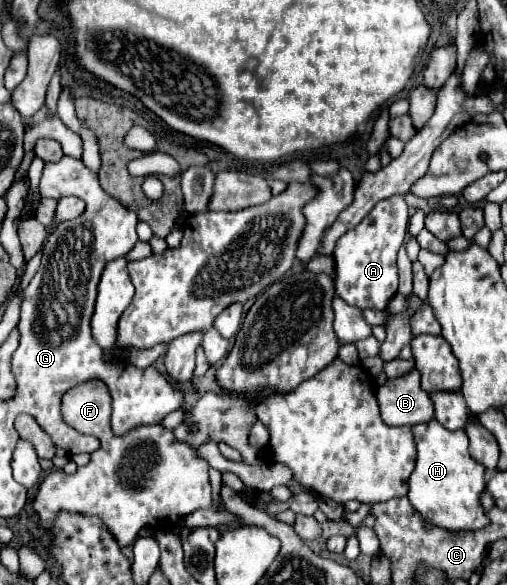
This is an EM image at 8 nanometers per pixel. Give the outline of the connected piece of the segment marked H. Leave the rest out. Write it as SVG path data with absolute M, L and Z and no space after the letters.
M437 420L417 424L411 428L417 444L417 464L409 476L409 502L425 520L447 530L477 530L489 520L479 504L479 496L485 488L485 468L473 460L467 452L467 434L463 430L451 432L441 428Z

